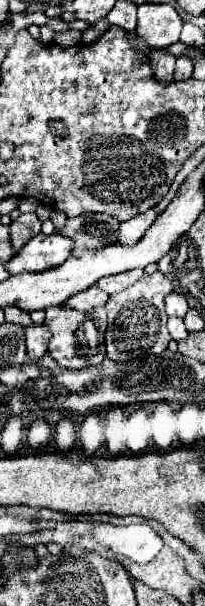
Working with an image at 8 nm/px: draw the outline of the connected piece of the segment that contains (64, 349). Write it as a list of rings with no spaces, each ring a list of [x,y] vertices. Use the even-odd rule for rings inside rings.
[[[50,306],[46,310],[46,322],[44,324],[50,326],[50,330],[52,330],[48,352],[60,366],[70,368],[70,370],[80,370],[86,366],[100,364],[104,360],[106,350],[104,350],[104,330],[102,330],[100,320],[90,320],[90,316],[86,312],[78,312],[78,310],[66,308],[66,306]],[[88,324],[92,328],[94,326],[96,328],[88,330]]]

